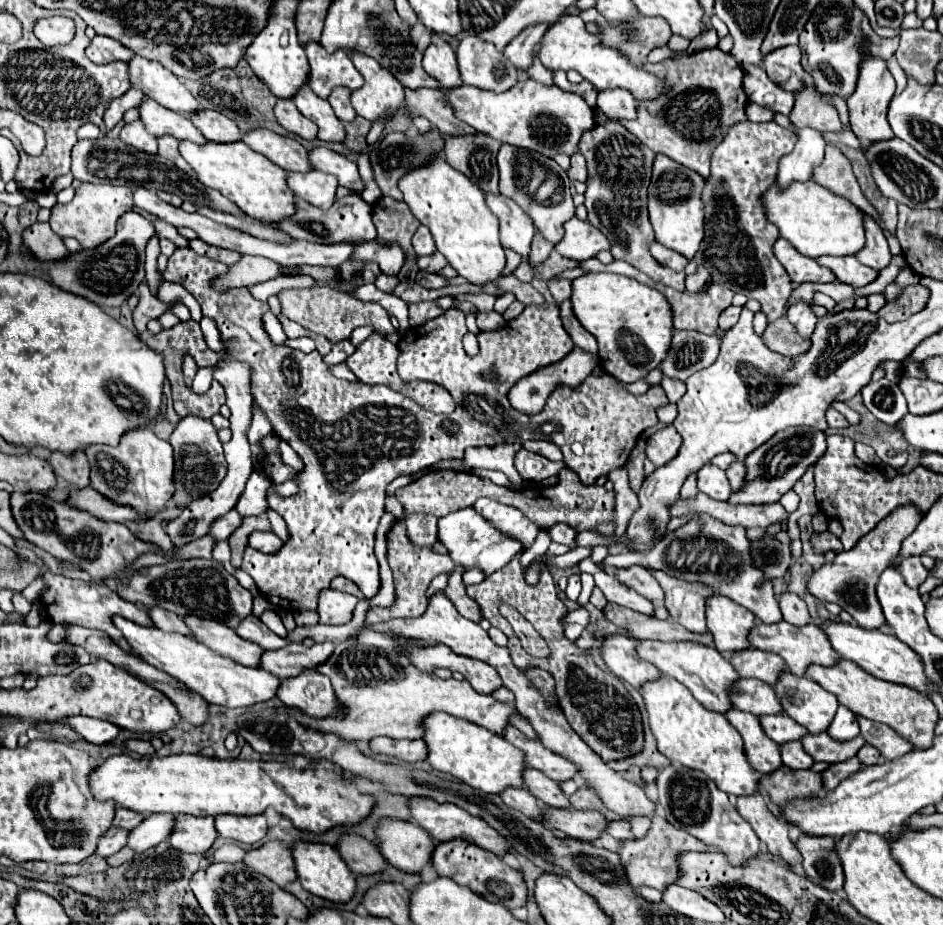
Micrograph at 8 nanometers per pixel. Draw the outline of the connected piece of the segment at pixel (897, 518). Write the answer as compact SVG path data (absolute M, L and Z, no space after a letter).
M902 506L900 510L894 510L886 520L880 522L866 538L860 538L860 542L848 550L836 554L834 562L824 562L806 582L808 592L816 596L822 602L834 602L846 610L858 626L866 630L878 630L884 624L884 614L880 608L880 602L876 598L876 582L882 570L888 568L890 560L898 556L898 548L908 534L912 534L920 522L920 512L914 506Z

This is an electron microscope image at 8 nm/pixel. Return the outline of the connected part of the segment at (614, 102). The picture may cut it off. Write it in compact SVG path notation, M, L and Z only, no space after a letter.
M602 90L598 94L598 108L610 120L634 120L638 102L628 90Z

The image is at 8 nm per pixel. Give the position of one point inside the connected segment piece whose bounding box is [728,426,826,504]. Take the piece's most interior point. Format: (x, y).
(773, 469)

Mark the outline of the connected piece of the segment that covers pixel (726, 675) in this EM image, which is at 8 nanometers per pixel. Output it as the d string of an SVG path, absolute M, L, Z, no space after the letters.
M642 640L638 644L638 656L652 662L664 676L670 676L678 682L682 682L692 696L702 702L712 712L726 714L734 708L730 700L732 686L740 680L740 674L734 670L734 666L712 646L696 644L696 642L658 642L658 640Z

